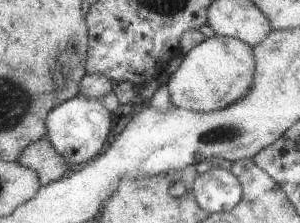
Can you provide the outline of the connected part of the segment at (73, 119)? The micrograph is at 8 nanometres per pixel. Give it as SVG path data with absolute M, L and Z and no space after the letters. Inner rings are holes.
M76 95L61 102L45 118L44 138L52 144L52 148L62 156L68 168L78 168L90 159L96 157L106 146L104 140L110 130L110 114L104 108L101 100L82 98Z

